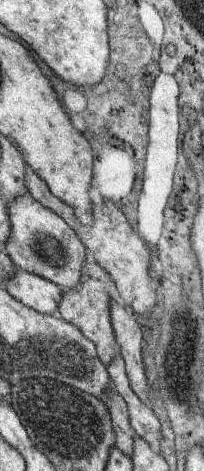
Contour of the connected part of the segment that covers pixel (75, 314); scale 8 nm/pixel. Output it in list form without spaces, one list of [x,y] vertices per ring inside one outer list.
[[[97,262],[83,264],[81,282],[71,291],[63,294],[59,302],[56,314],[61,315],[64,320],[74,323],[83,333],[97,345],[98,358],[106,365],[119,354],[118,343],[114,336],[113,324],[110,320],[110,301],[107,285],[113,284],[111,275]]]

